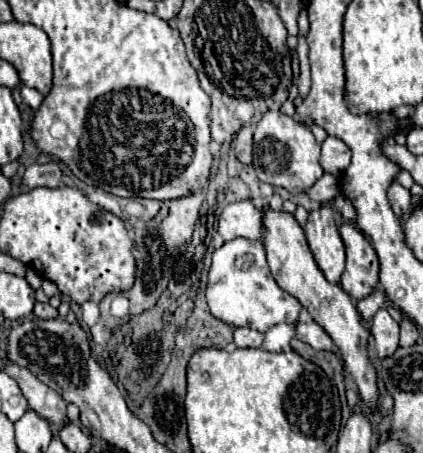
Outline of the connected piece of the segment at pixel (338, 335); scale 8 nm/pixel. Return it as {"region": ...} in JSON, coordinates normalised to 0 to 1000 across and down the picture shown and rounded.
{"region":[[[624,464],[624,543],[634,561],[634,587],[643,596],[648,618],[667,640],[690,649],[742,702],[747,715],[757,715],[771,737],[794,755],[799,786],[809,795],[813,817],[823,821],[827,839],[842,848],[846,870],[865,896],[889,896],[894,887],[894,848],[889,848],[889,812],[875,795],[870,777],[870,728],[856,715],[856,702],[842,684],[837,662],[823,653],[823,645],[809,640],[804,627],[785,627],[771,618],[761,596],[752,592],[723,521],[690,472],[676,468],[648,468]]]}

